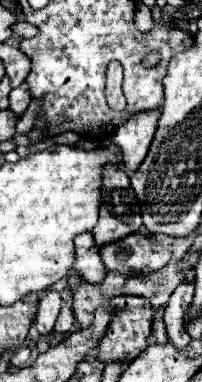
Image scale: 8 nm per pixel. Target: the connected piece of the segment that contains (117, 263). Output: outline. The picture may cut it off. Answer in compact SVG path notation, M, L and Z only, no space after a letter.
M136 232L118 242L100 246L100 258L106 272L118 272L122 276L146 276L148 272L156 272L168 264L170 250L156 248L150 238Z

